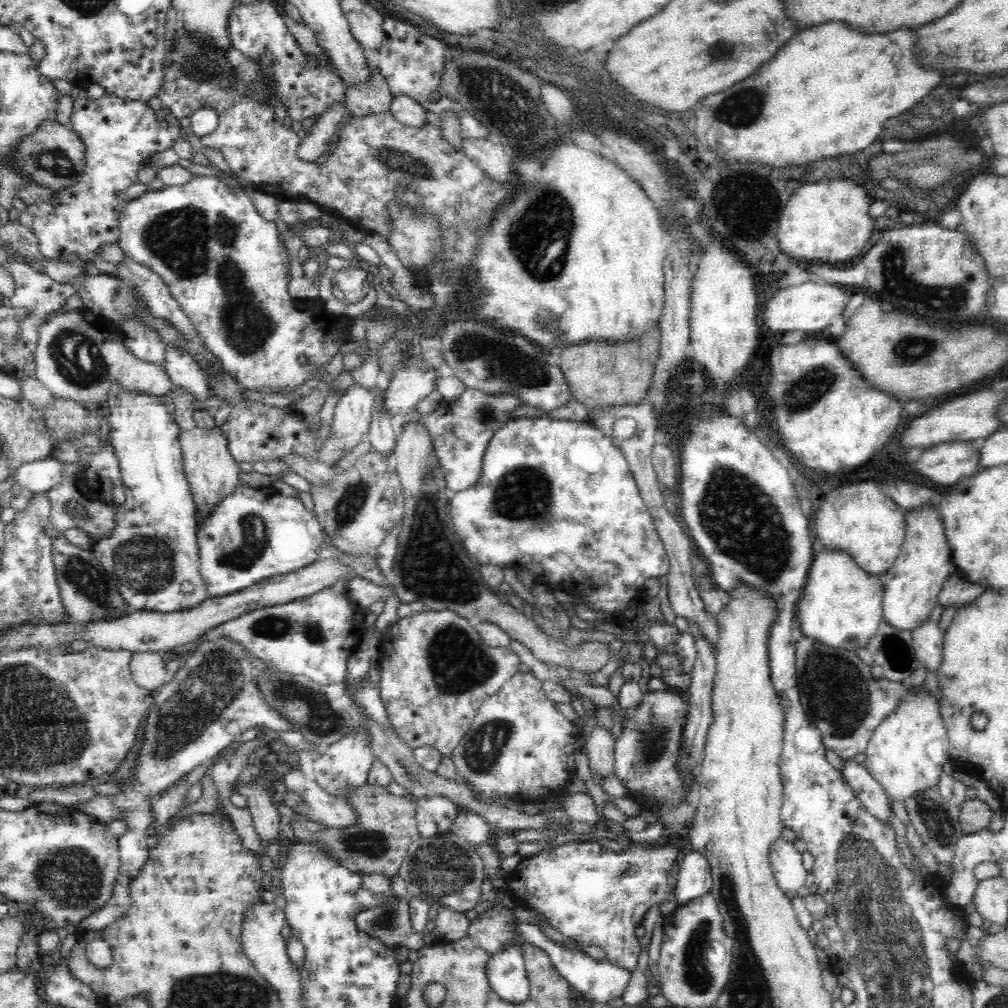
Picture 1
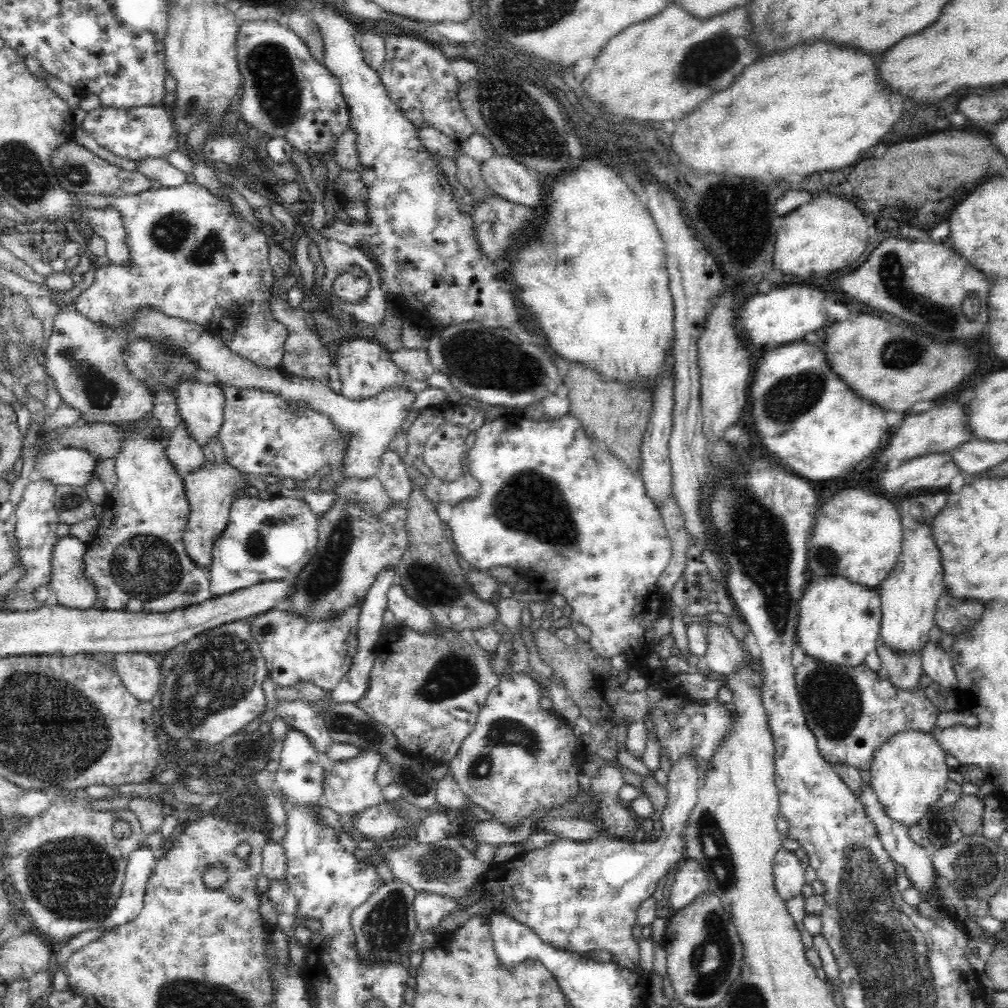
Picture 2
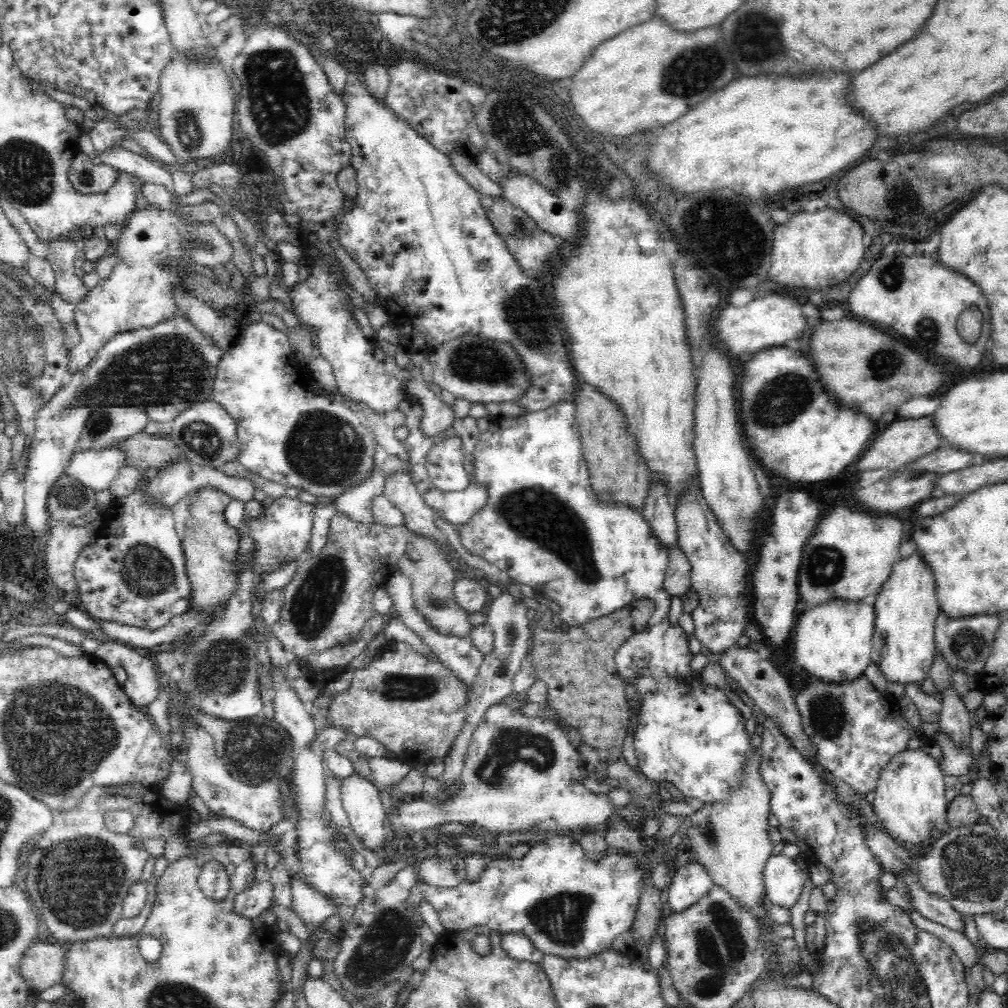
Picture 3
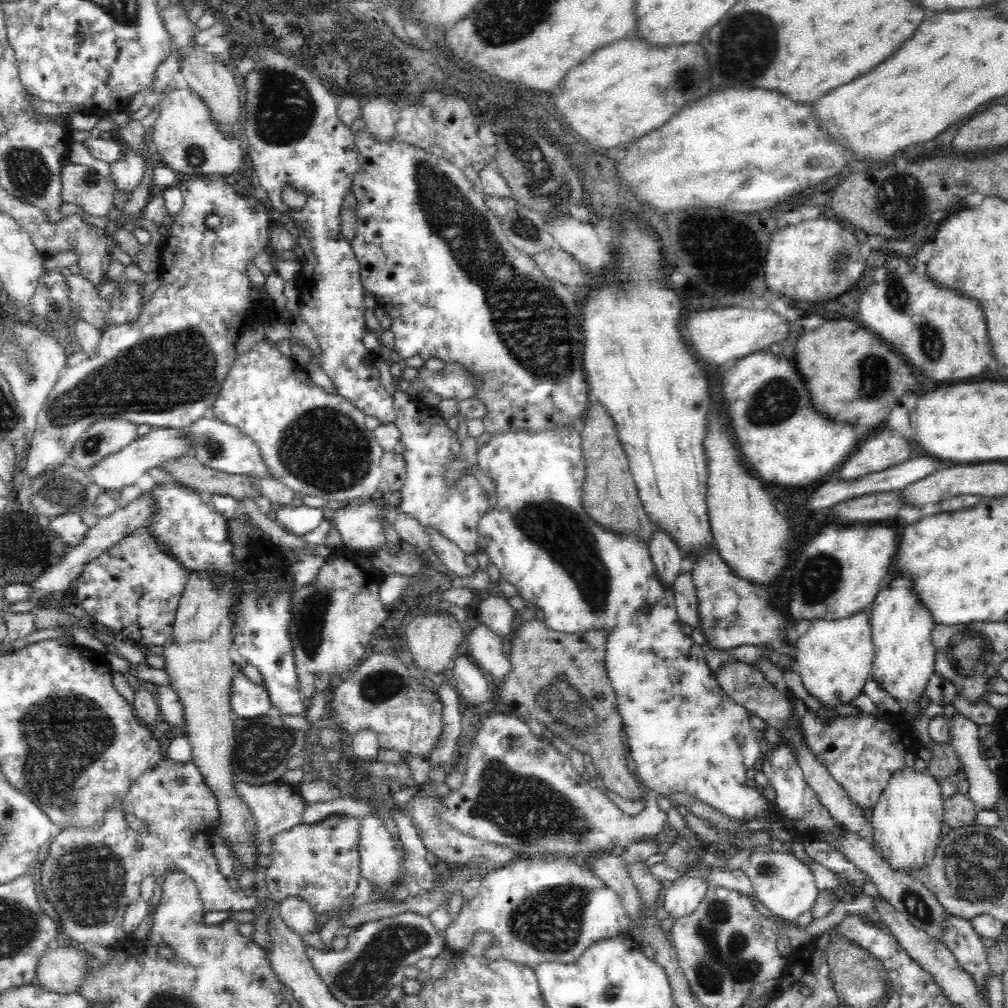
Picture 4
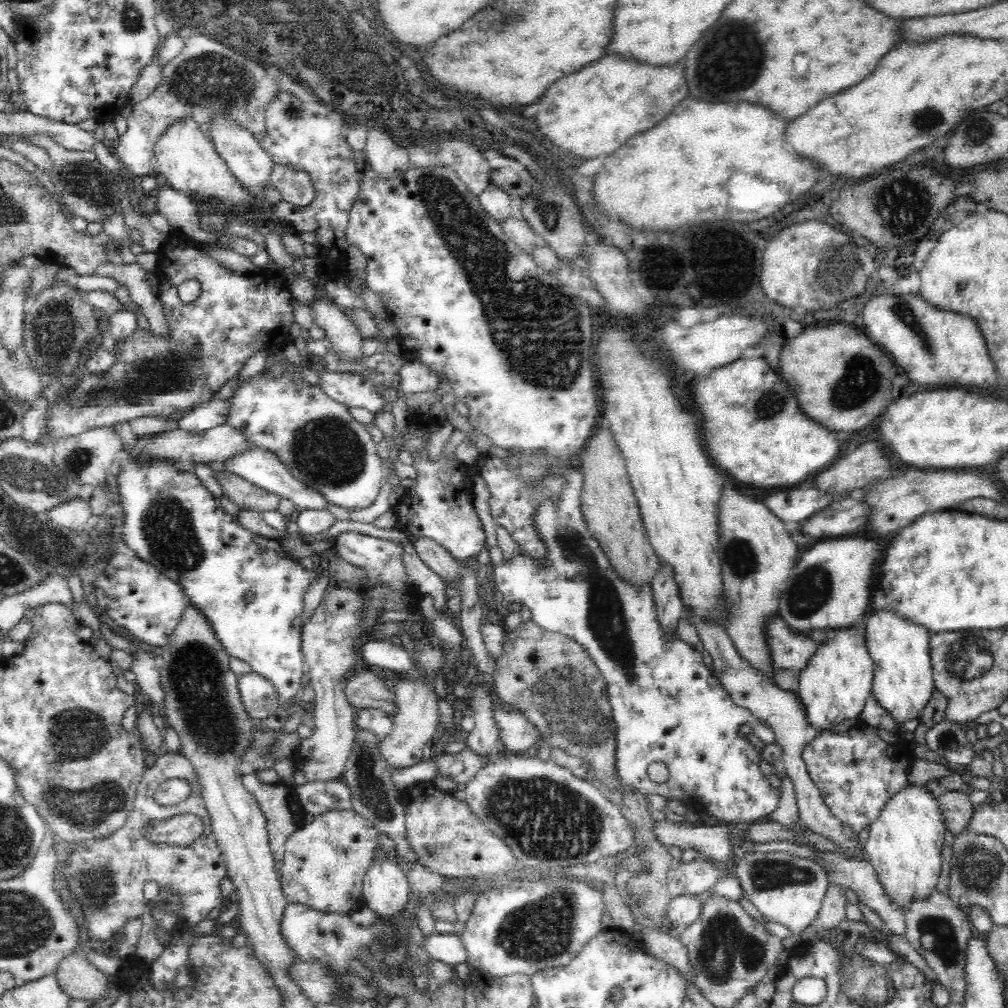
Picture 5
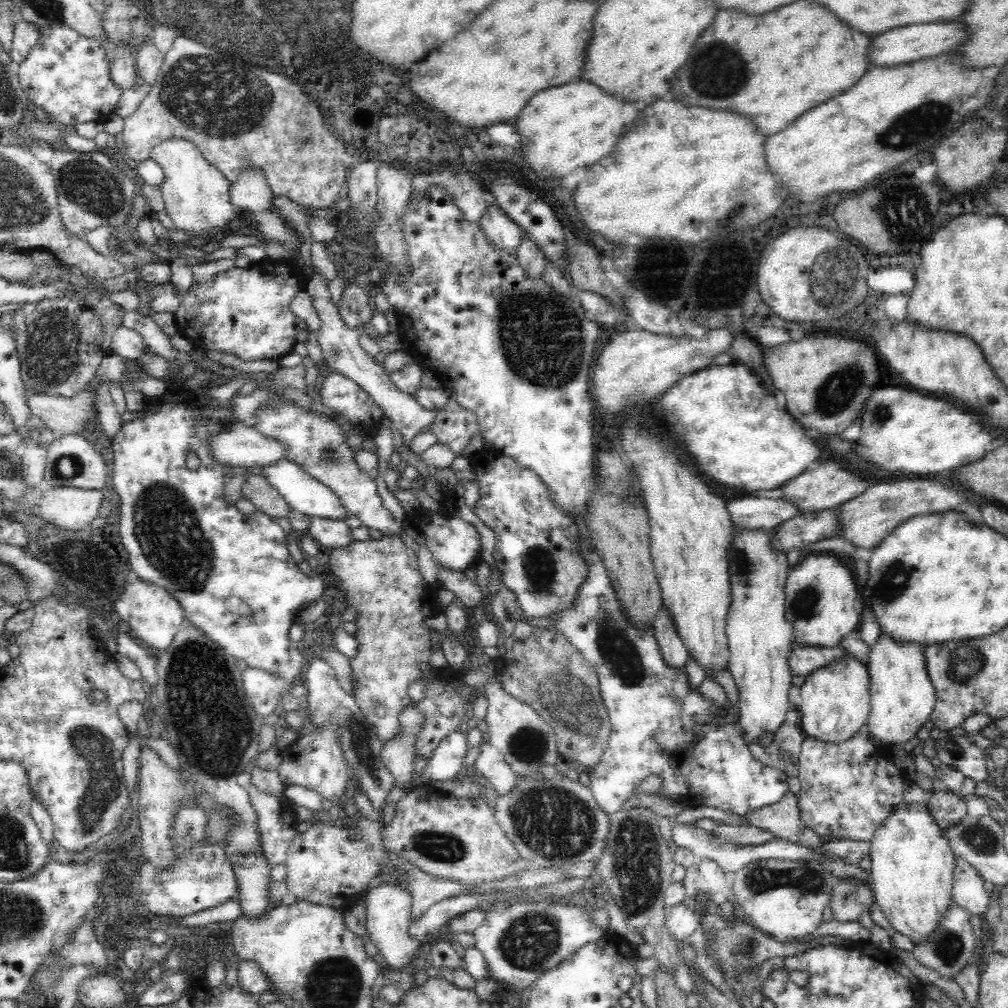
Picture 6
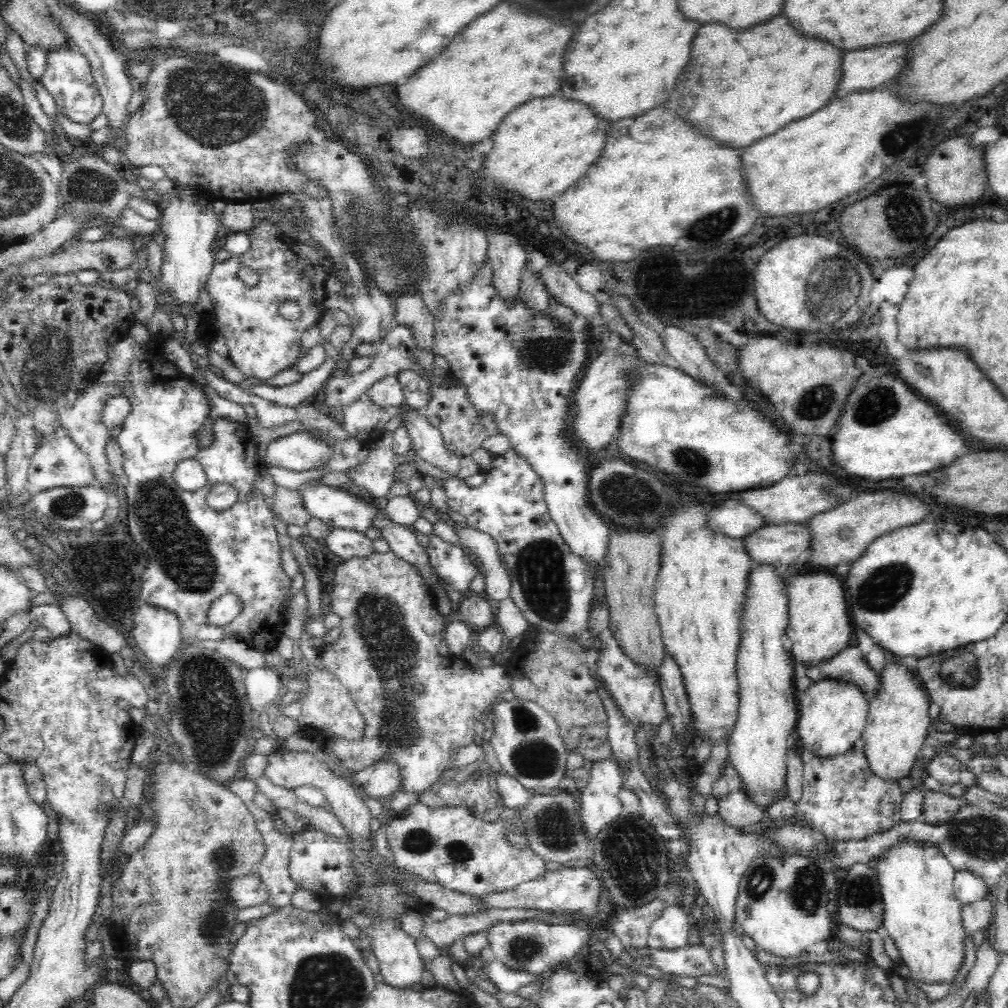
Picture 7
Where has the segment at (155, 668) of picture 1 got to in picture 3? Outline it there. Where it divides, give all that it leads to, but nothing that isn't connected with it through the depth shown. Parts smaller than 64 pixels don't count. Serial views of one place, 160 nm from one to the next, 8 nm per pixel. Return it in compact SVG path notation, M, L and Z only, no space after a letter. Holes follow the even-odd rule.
M119 641L102 643L94 655L111 668L124 666L128 679L123 691L133 705L146 706L158 698L160 672L156 672L150 660L135 648Z

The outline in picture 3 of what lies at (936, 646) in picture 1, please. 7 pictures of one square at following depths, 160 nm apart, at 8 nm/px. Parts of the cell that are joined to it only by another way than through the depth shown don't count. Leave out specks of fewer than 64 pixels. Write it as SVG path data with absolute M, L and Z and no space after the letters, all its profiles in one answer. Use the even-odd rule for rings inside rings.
M954 687L939 694L941 701L941 715L939 718L939 730L948 735L954 745L959 747L962 745L966 751L971 747L970 726L972 726L972 714L966 709L963 701L956 695Z

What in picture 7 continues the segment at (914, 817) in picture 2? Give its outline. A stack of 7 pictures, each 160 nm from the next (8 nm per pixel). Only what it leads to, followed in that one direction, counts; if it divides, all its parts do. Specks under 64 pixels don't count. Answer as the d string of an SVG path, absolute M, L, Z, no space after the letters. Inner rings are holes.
M900 841L878 859L883 926L900 953L900 965L907 970L907 978L916 987L937 983L952 989L965 962L963 904L955 896L953 886L958 871L937 848L920 841Z

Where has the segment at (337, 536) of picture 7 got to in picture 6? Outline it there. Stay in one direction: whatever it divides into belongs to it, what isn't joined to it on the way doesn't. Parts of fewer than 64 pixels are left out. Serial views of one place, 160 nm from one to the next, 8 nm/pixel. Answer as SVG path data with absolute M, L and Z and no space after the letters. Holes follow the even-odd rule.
M311 517L308 532L314 540L318 540L322 546L331 550L347 547L354 542L352 528L346 521Z

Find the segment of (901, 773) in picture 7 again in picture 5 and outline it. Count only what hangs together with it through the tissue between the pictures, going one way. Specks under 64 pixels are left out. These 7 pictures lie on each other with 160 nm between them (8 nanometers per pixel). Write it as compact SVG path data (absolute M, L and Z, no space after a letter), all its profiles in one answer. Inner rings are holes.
M888 610L874 612L866 622L866 648L875 669L871 694L896 724L920 718L935 689L928 629Z

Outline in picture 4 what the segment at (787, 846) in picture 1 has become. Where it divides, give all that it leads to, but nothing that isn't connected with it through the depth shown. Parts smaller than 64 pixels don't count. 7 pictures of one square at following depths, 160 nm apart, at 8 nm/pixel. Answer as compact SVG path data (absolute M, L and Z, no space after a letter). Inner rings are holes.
M776 846L771 851L756 852L750 856L744 865L744 872L754 888L756 898L783 921L796 921L801 914L810 911L820 894L810 867L792 852L785 853Z

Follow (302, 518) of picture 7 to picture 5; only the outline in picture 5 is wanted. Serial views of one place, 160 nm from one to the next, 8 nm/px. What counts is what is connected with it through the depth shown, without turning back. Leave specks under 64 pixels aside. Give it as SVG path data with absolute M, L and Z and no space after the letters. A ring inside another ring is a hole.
M216 473L216 481L222 486L223 494L242 510L257 510L263 513L279 508L281 498L276 493L263 490L236 474Z

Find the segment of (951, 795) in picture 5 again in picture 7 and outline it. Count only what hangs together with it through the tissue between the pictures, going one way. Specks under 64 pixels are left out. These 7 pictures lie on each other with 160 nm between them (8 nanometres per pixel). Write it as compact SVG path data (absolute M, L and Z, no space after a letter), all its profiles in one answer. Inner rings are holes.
M925 789L922 805L922 820L926 824L940 827L960 811L962 803L961 799L944 795L942 792L939 793Z

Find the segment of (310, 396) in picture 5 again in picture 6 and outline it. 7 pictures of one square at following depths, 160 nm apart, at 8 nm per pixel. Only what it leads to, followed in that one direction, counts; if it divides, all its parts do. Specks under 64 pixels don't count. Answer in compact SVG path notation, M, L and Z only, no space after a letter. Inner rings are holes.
M288 404L278 410L260 410L254 418L254 424L262 435L271 436L287 447L285 456L289 461L300 466L312 479L332 489L344 508L349 514L355 515L361 524L380 536L402 538L404 523L396 521L390 511L382 506L374 480L356 467L354 452L344 444L342 432L336 430L334 422L330 422L326 416L306 414L302 410L296 410L296 406Z

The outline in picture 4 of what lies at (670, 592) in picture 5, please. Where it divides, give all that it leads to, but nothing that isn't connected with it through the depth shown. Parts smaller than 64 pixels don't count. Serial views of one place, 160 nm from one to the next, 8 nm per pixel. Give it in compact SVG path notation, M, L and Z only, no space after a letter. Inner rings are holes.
M655 529L649 542L649 552L654 563L656 577L668 589L673 590L678 575L686 569L682 551L674 543L674 539L670 539L664 531Z

